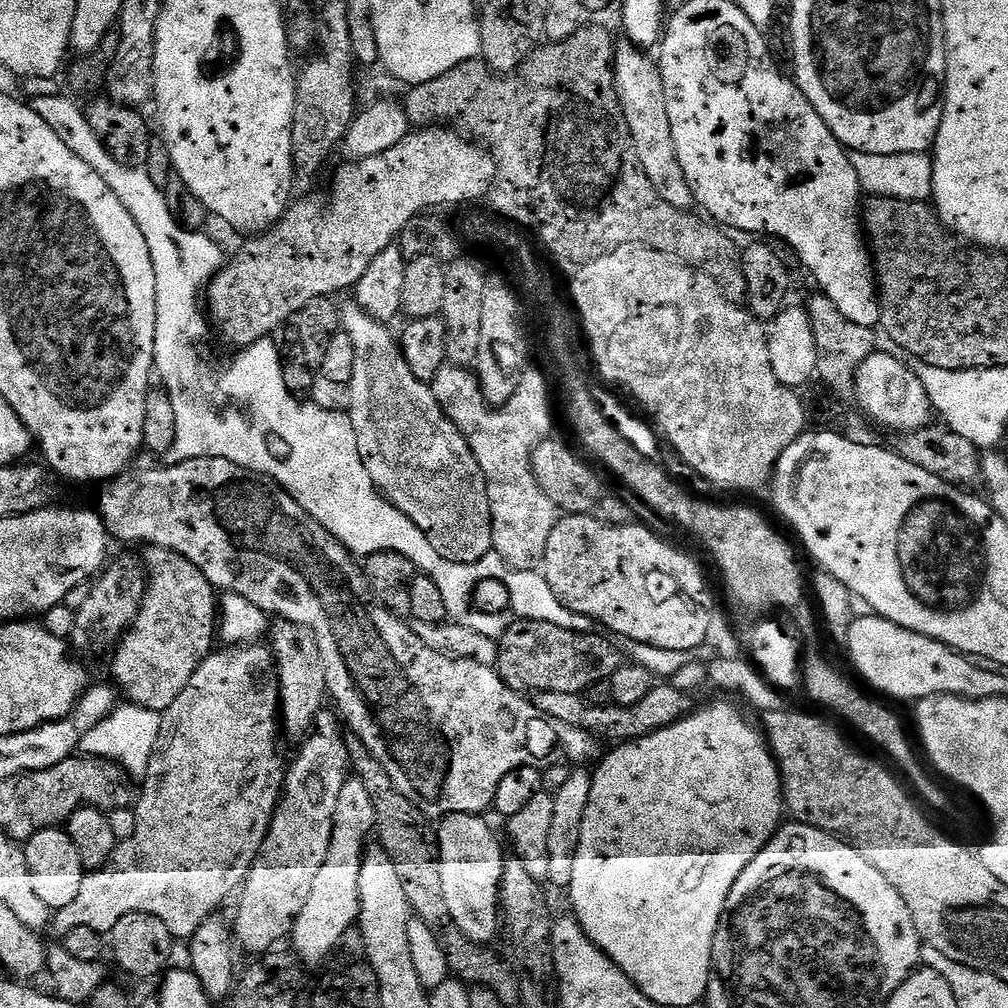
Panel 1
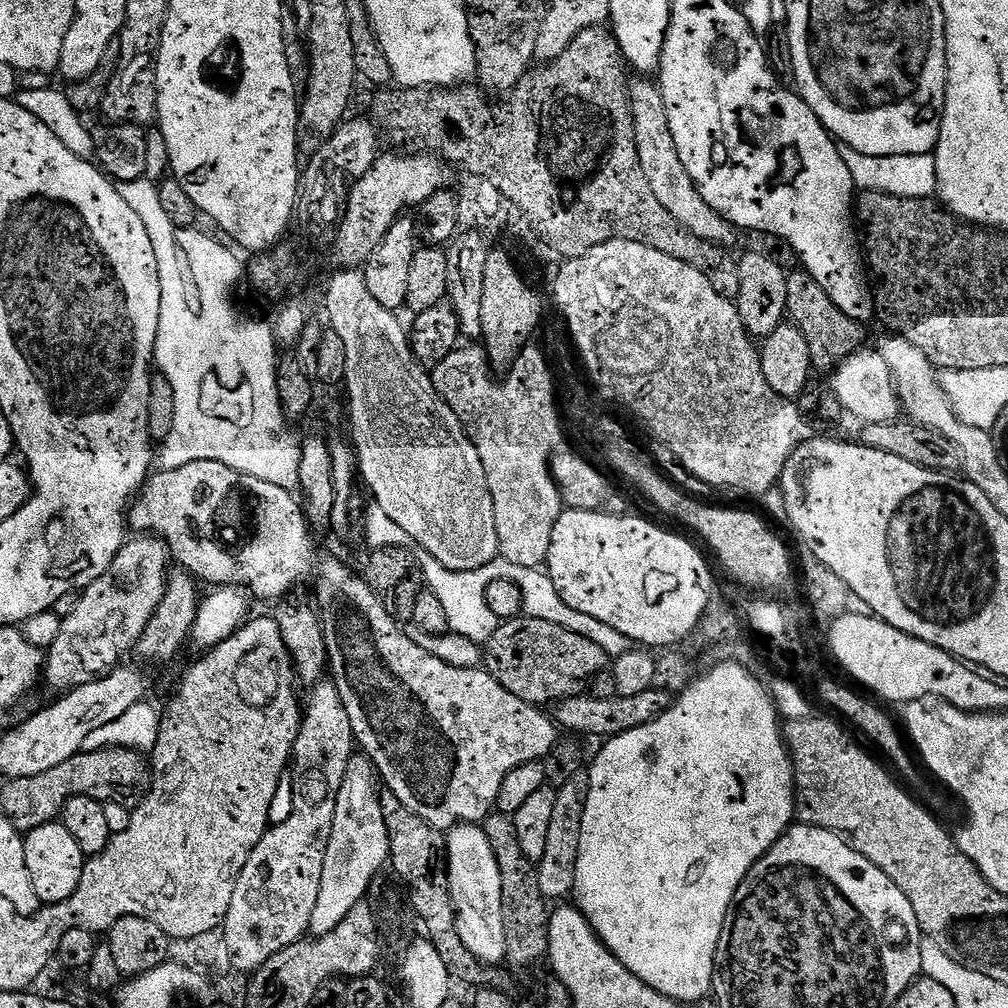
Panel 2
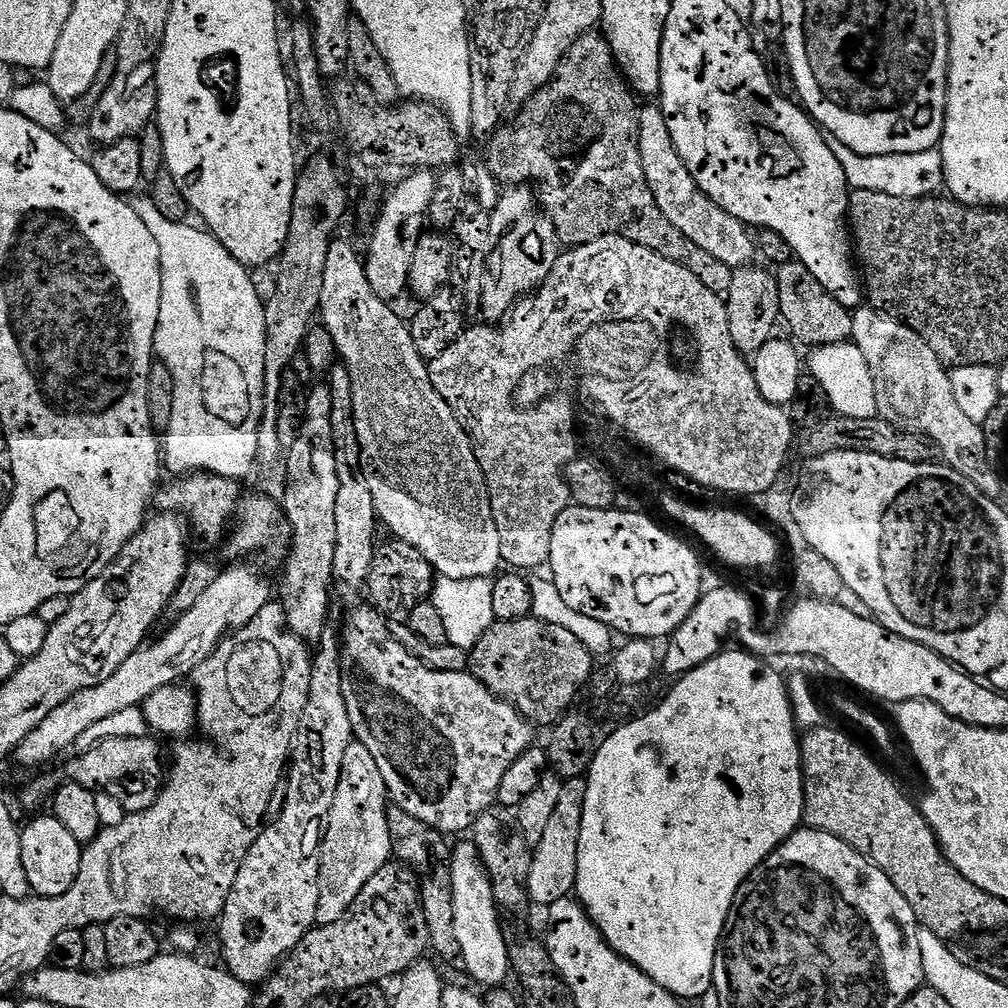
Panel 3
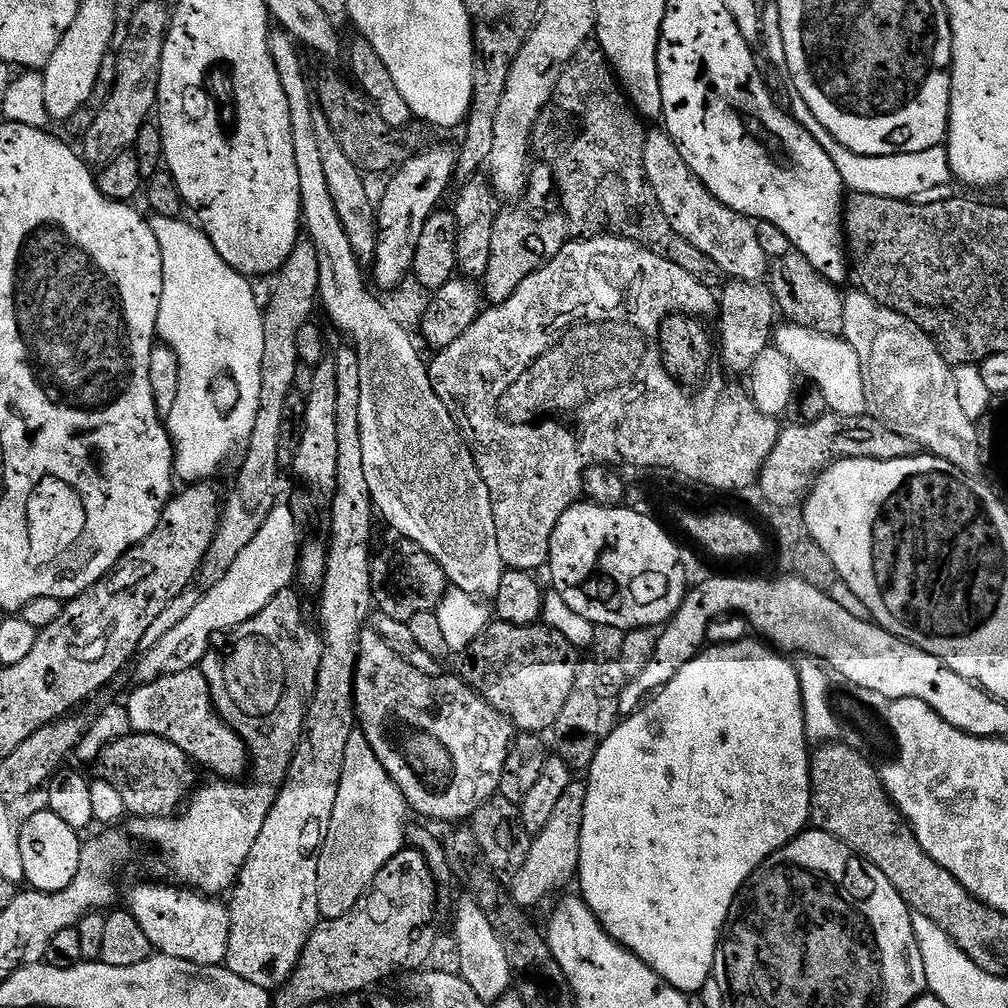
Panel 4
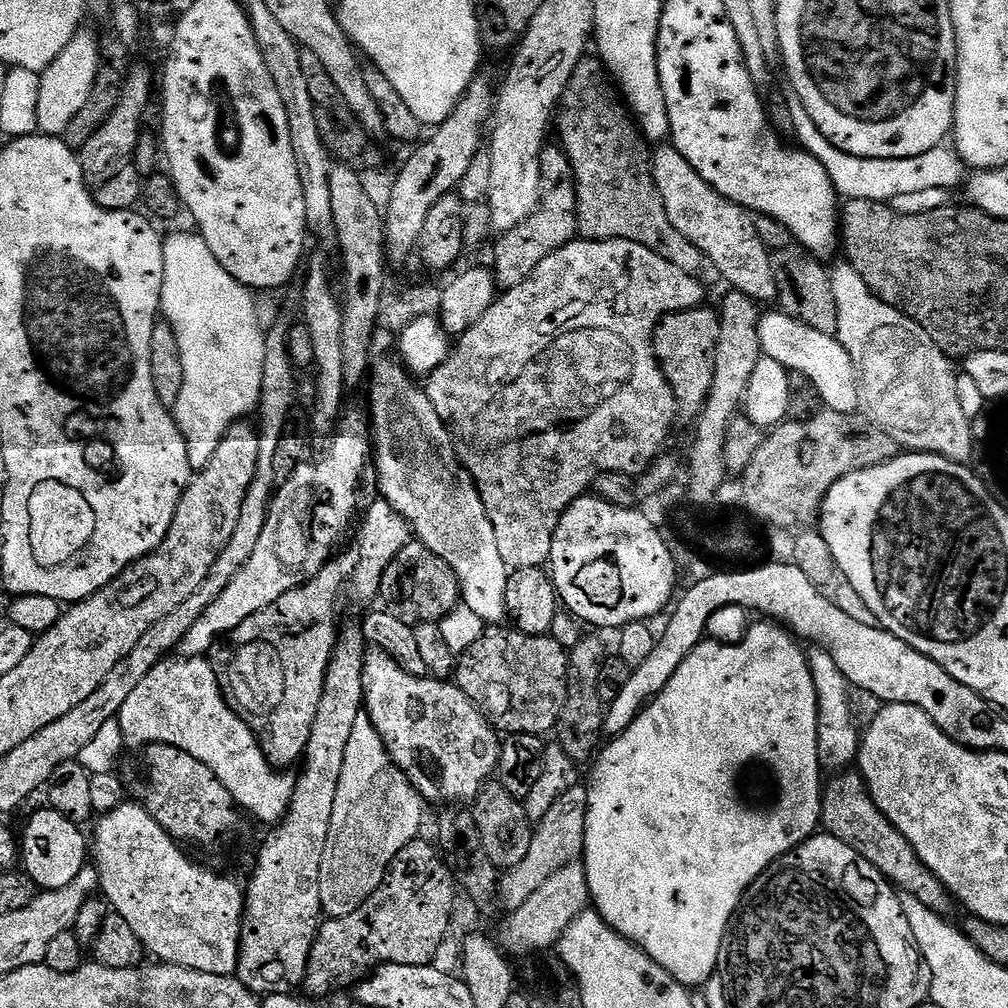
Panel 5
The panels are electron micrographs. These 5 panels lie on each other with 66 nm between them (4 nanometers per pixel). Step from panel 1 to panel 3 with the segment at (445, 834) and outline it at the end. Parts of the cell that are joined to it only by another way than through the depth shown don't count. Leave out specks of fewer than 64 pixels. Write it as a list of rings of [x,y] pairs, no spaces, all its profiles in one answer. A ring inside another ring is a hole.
[[[475,843],[455,845],[452,848],[452,885],[454,886],[454,938],[459,959],[472,975],[471,983],[484,984],[485,989],[503,985],[510,976],[508,951],[504,941],[505,925],[500,924],[501,909],[494,898],[492,879],[480,859]]]

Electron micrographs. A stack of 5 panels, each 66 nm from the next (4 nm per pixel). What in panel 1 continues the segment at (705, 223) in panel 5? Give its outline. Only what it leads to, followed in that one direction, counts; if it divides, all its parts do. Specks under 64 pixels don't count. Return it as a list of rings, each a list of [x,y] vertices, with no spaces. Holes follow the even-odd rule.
[[[631,42],[621,43],[617,47],[614,57],[616,92],[620,95],[620,105],[634,138],[638,162],[646,178],[650,178],[650,186],[654,186],[654,190],[658,190],[670,206],[688,210],[693,207],[694,197],[674,150],[674,134],[670,130],[670,114],[666,110],[666,90],[662,86],[660,66],[648,55],[645,49],[637,48]]]

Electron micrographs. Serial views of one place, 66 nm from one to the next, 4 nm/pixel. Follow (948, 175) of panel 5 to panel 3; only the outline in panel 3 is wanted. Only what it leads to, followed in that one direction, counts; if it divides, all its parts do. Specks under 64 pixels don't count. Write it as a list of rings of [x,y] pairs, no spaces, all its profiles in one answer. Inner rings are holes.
[[[832,140],[831,146],[834,158],[838,158],[838,162],[842,162],[842,170],[846,170],[849,189],[874,190],[878,194],[894,194],[894,198],[922,198],[935,196],[945,187],[944,163],[939,147],[922,150],[918,154],[863,156],[837,140]]]

